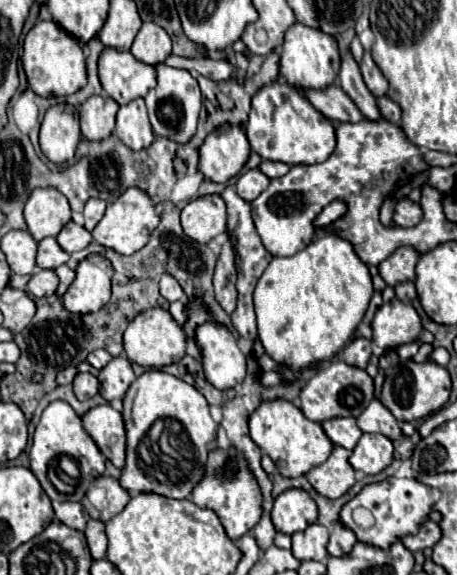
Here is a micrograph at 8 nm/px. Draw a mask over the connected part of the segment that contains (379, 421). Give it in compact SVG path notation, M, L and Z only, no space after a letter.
M373 399L367 409L357 417L357 425L361 431L365 433L383 433L385 437L389 437L391 441L399 439L401 427L399 421L391 415L391 411L377 399Z

